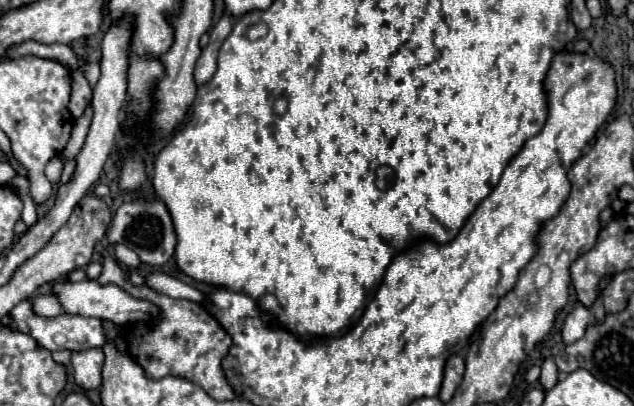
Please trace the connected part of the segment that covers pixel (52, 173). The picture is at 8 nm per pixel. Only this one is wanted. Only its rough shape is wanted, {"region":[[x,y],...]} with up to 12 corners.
{"region":[[53,157],[45,167],[45,177],[57,183],[63,171],[63,161]]}

